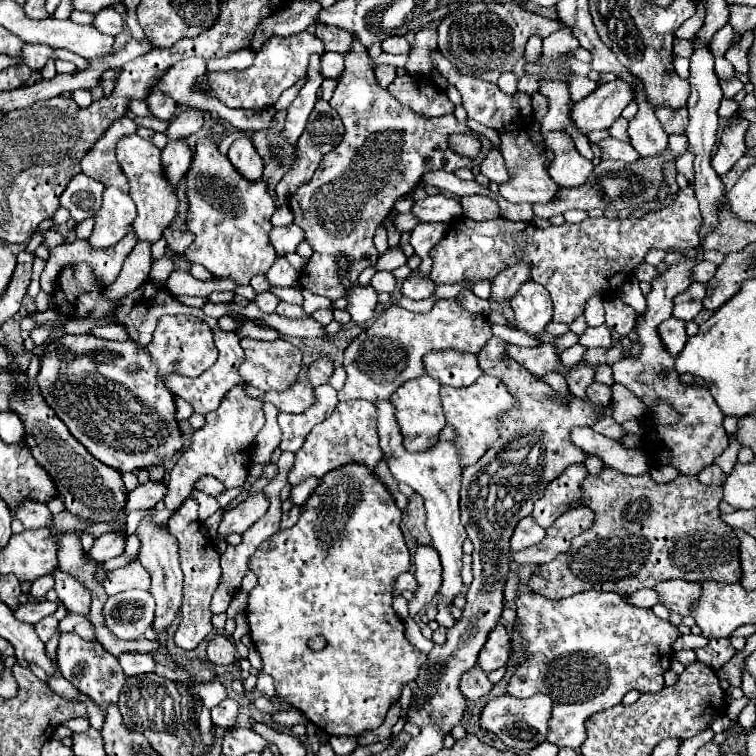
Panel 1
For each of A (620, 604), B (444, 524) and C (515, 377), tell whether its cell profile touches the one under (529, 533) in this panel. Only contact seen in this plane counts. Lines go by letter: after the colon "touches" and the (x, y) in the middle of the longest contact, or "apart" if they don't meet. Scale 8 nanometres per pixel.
A: apart
B: apart
C: touches (514, 530)

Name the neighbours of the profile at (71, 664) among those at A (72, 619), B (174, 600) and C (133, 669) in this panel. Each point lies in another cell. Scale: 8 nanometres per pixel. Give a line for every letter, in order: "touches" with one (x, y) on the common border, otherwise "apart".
A: touches (77, 634)
B: apart
C: touches (121, 666)

